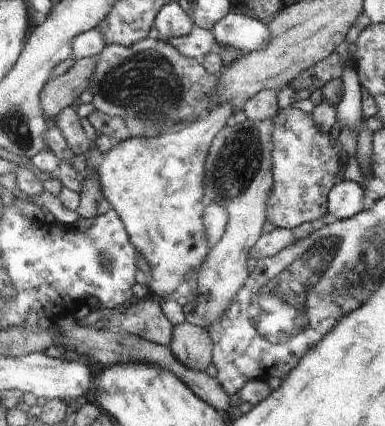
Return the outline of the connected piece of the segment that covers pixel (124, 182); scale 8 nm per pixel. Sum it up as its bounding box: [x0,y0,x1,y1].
[95,103,233,301]

